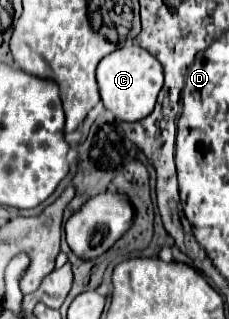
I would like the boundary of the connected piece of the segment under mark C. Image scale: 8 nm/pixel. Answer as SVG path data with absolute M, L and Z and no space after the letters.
M127 45L103 57L97 67L97 85L103 105L121 121L139 121L147 117L163 87L163 69L159 61L139 45Z

